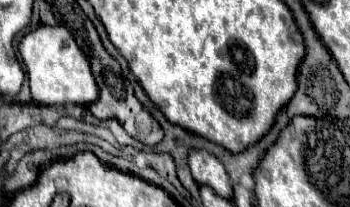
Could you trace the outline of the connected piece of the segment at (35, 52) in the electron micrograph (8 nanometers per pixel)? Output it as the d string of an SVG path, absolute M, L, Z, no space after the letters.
M38 26L22 36L18 50L28 70L32 98L44 106L56 104L92 104L98 98L98 86L92 76L90 64L76 40L64 26Z

